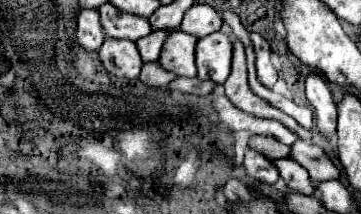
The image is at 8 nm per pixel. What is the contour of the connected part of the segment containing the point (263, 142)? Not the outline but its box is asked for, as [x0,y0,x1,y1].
[248,135,288,161]

